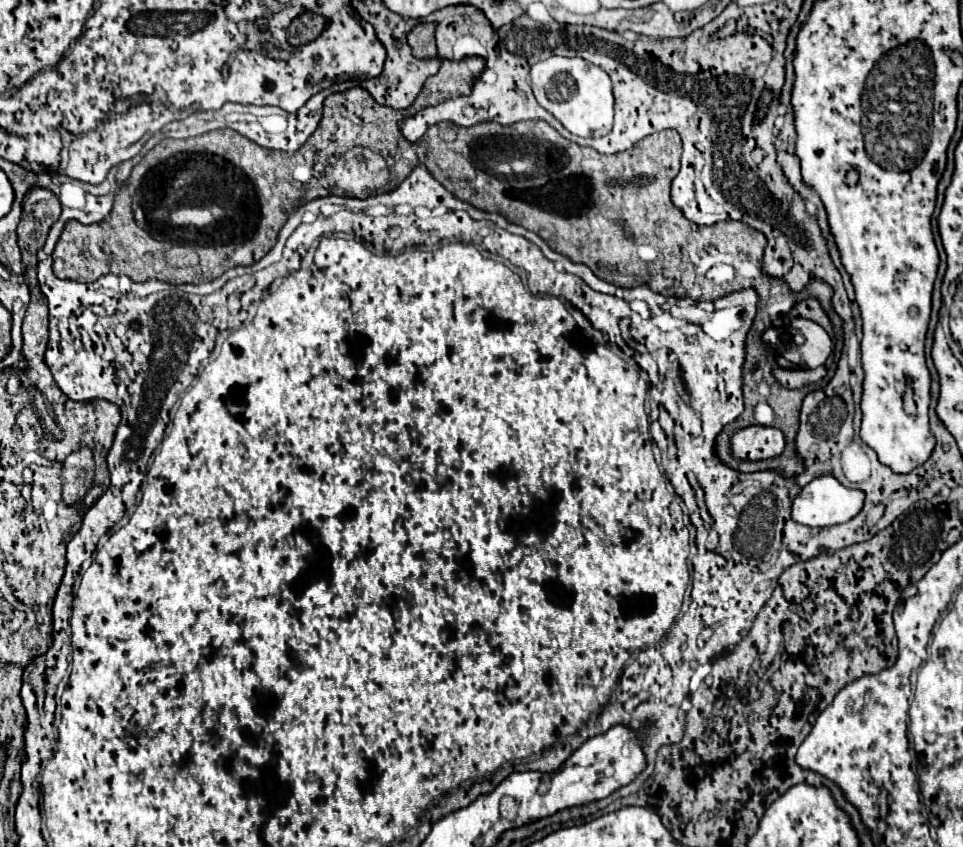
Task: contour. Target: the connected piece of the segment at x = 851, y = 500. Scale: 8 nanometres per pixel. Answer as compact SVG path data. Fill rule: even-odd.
M833 475L817 477L809 485L805 485L795 497L791 517L793 521L807 527L831 527L831 525L839 525L853 519L863 509L863 499L865 499L863 491L843 487Z

